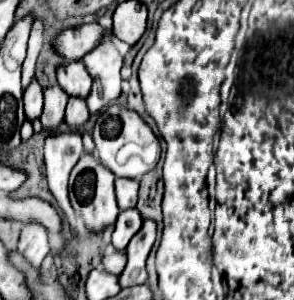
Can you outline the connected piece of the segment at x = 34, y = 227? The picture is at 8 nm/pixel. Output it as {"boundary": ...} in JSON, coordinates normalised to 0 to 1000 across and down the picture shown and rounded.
{"boundary":[[[119,740],[78,753],[65,813],[58,813],[71,853],[112,887],[139,887],[146,860],[167,847],[167,807],[160,807],[160,767]]]}

